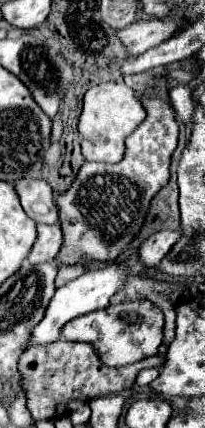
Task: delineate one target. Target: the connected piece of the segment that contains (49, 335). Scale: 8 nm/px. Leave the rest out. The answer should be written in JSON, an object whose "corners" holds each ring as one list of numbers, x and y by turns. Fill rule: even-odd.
{"corners":[[114,264,110,268,104,268,104,270,96,270,96,272,84,272,80,278,64,284,62,288,56,288,56,294,54,298,50,300,48,308,46,308,46,314,44,318,40,320,38,326,34,326,28,342,26,342,26,348,28,346,40,346,40,344,48,344,48,342,56,342,60,338,60,330,66,322,70,322,72,318,78,318,82,314,88,314,88,312,94,312,94,310,100,310,100,308,106,308,108,306,108,300,110,296,122,286,124,282,124,276,126,276,126,268,122,264]]}

